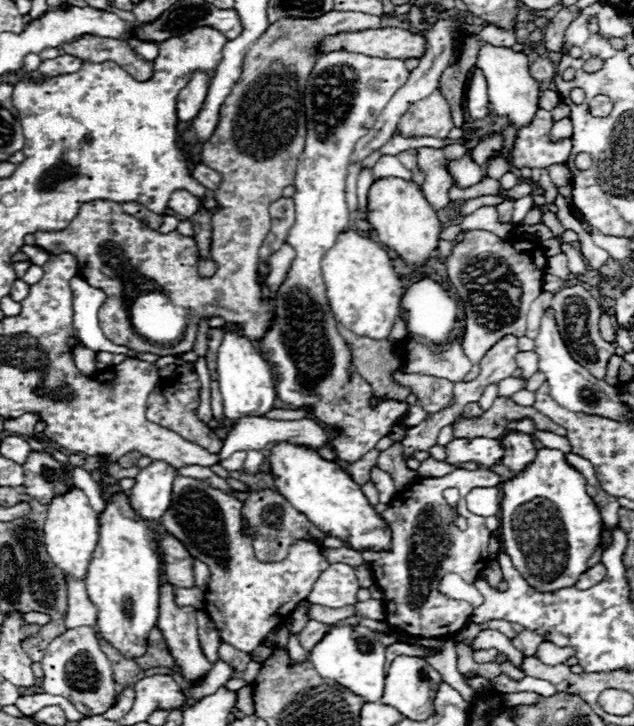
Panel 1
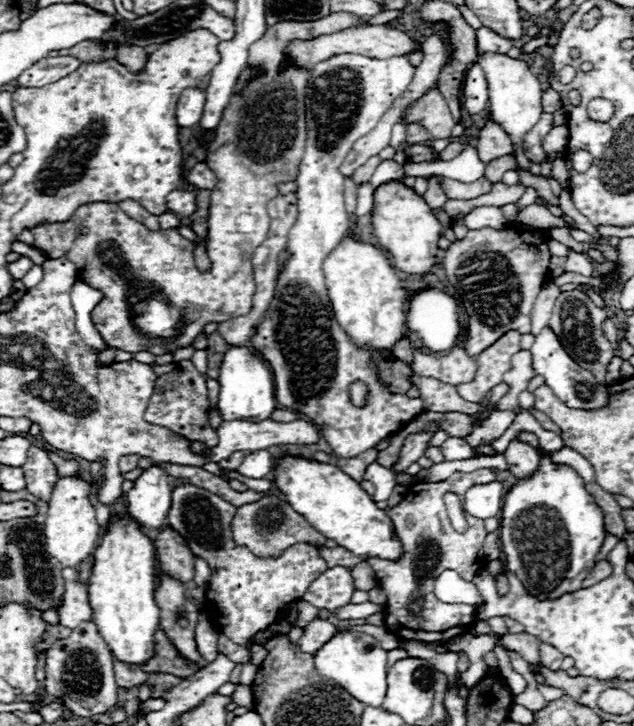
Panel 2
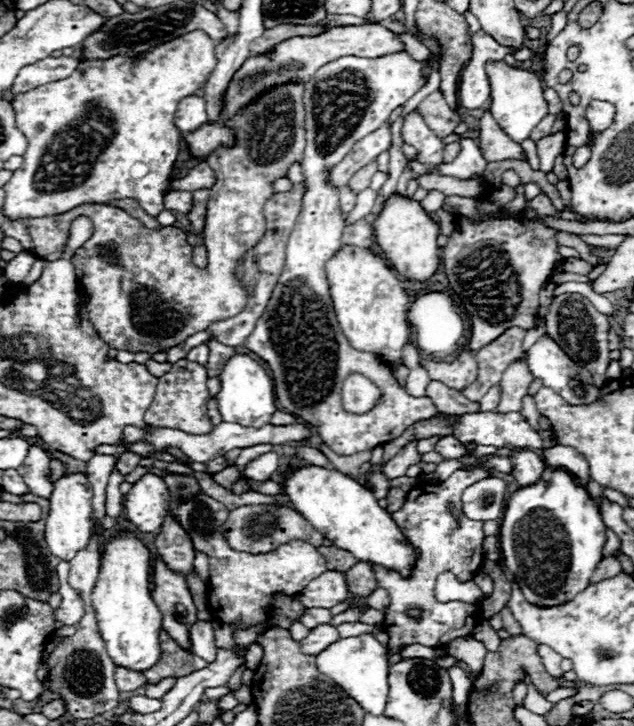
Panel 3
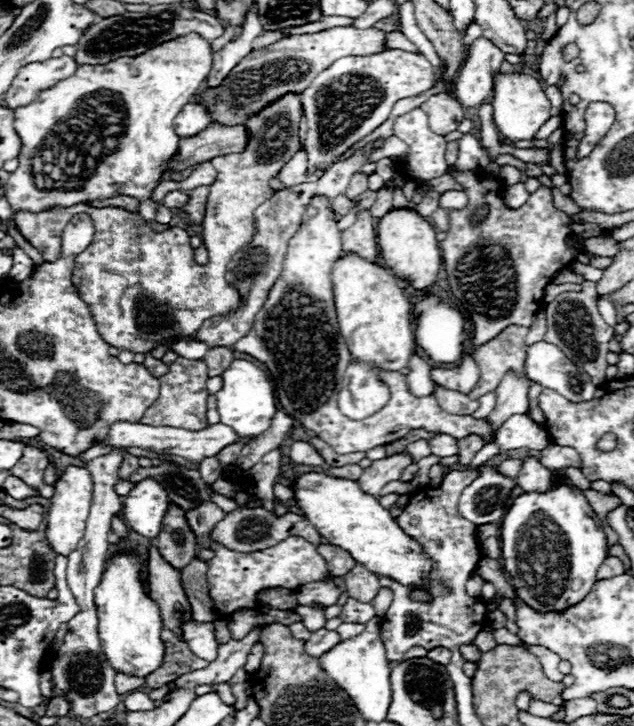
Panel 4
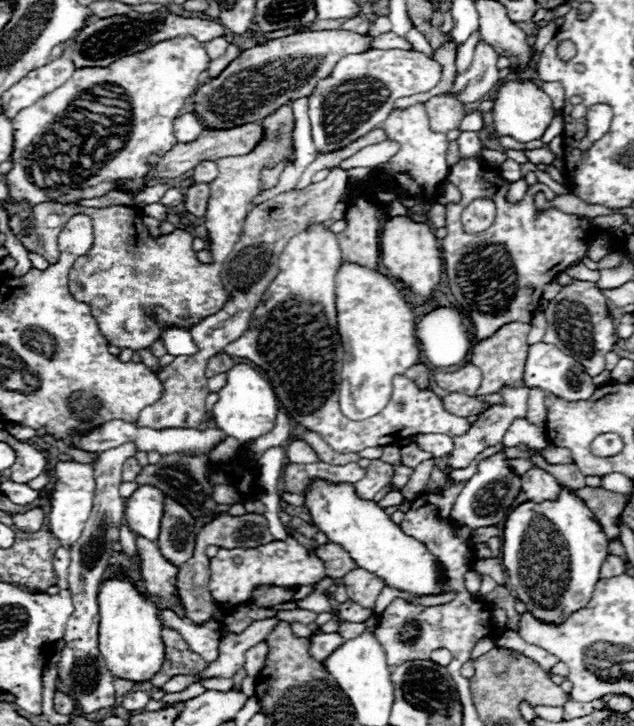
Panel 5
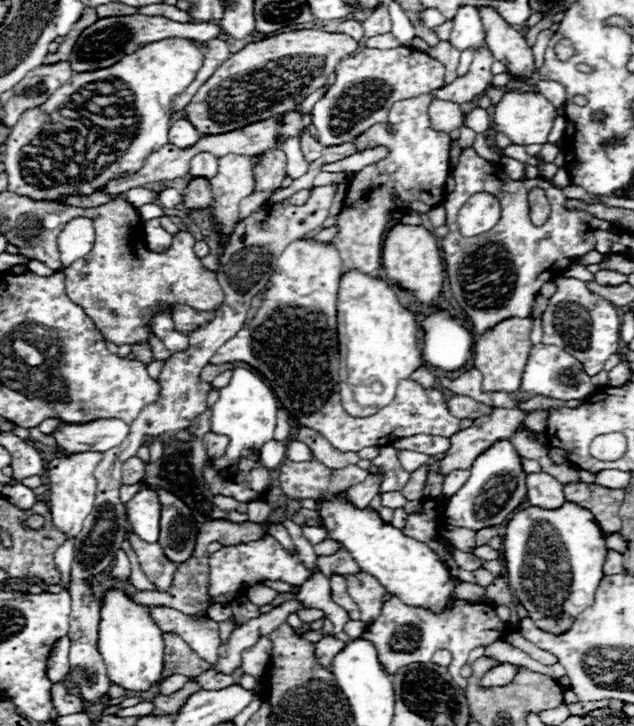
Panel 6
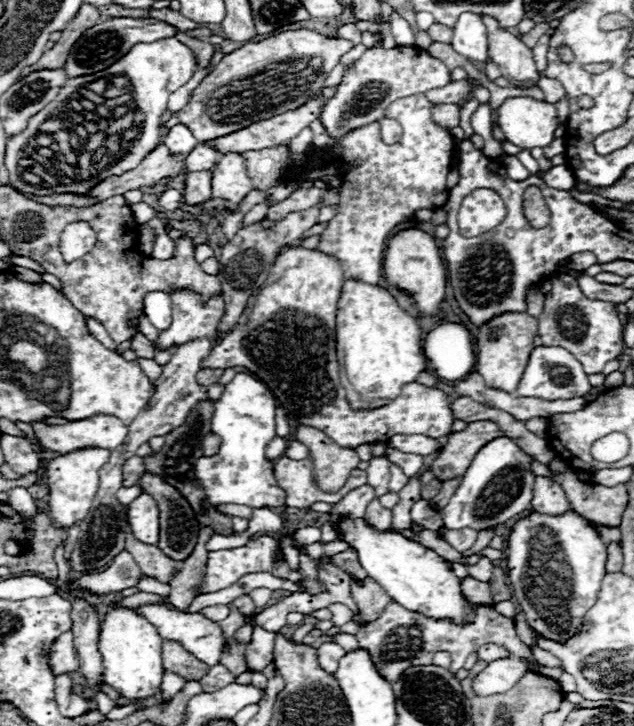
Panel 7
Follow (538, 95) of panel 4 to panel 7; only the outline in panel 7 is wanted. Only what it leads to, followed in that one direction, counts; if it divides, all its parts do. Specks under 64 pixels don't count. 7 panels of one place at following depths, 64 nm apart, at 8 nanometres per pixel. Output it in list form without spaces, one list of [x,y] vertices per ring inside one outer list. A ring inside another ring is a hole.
[[[516,96],[506,98],[494,114],[506,140],[520,148],[544,148],[554,140],[558,126],[554,104],[530,96]]]

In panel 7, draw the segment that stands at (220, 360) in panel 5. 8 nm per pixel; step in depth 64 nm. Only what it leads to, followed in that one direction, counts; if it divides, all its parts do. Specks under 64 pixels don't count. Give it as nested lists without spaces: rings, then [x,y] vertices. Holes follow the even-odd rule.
[[[206,368],[206,370],[200,370],[200,372],[198,372],[196,380],[198,380],[200,384],[204,384],[204,386],[210,386],[210,384],[218,382],[218,378],[222,376],[222,372],[224,372],[224,370],[220,370],[220,368]]]

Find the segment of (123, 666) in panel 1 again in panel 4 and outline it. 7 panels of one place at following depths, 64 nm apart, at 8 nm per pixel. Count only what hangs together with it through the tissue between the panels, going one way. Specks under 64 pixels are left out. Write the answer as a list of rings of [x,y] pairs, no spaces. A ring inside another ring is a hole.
[[[116,674],[116,690],[120,694],[130,694],[130,692],[138,690],[140,686],[144,686],[144,678],[128,676],[128,674]]]

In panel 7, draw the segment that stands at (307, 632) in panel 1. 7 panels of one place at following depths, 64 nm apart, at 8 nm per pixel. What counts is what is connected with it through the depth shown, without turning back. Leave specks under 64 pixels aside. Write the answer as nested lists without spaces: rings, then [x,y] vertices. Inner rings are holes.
[[[324,642],[318,648],[318,662],[320,668],[324,668],[328,674],[334,674],[338,668],[338,658],[344,656],[344,648],[336,642]]]

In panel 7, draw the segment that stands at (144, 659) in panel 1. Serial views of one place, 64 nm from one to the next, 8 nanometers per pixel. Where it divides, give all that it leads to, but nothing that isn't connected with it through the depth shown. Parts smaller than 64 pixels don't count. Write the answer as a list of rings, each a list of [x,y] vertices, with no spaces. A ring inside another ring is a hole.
[[[164,640],[162,660],[164,660],[166,672],[174,672],[182,676],[184,680],[200,680],[210,670],[208,664],[200,662],[196,656],[186,652],[182,644],[172,642],[172,640]]]

